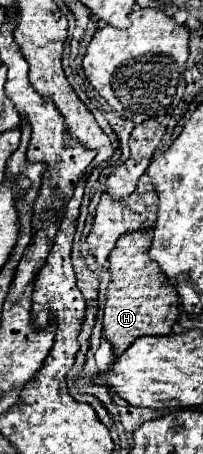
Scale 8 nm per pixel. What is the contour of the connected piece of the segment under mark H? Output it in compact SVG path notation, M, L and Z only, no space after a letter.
M132 233L118 239L114 253L110 253L108 273L110 283L106 289L106 307L102 321L102 335L112 345L114 355L122 355L132 341L142 335L168 335L180 317L178 295L174 293L168 277L150 261L150 233Z

